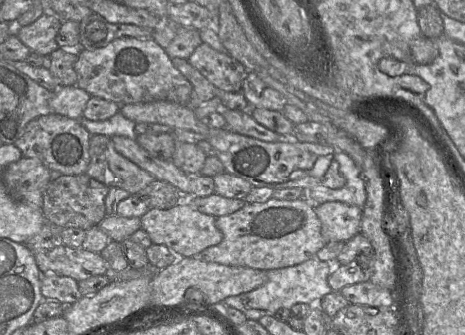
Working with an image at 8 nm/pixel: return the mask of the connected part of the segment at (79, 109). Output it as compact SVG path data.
M76 85L59 87L52 92L49 108L51 113L80 120L90 97L89 93Z

